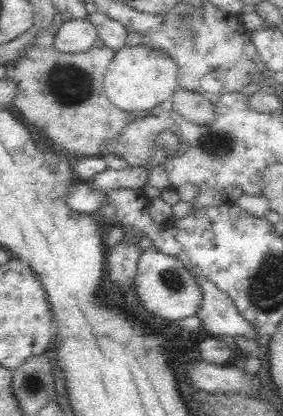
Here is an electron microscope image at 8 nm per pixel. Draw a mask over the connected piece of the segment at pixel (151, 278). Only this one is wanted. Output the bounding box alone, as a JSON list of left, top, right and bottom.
[134,248,204,322]

